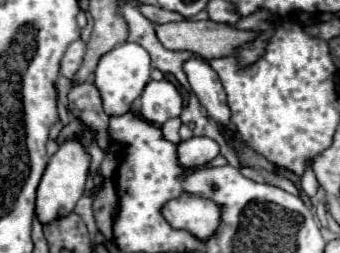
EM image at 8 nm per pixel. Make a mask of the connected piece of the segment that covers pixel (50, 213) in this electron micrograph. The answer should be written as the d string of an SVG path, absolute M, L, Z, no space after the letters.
M75 135L67 141L63 141L57 149L57 153L49 159L49 165L43 173L43 179L39 183L37 189L37 219L41 223L49 223L51 219L69 215L75 207L75 203L79 201L79 197L85 191L85 181L89 177L89 165L91 165L91 155L87 151L87 147L81 143L81 137Z

